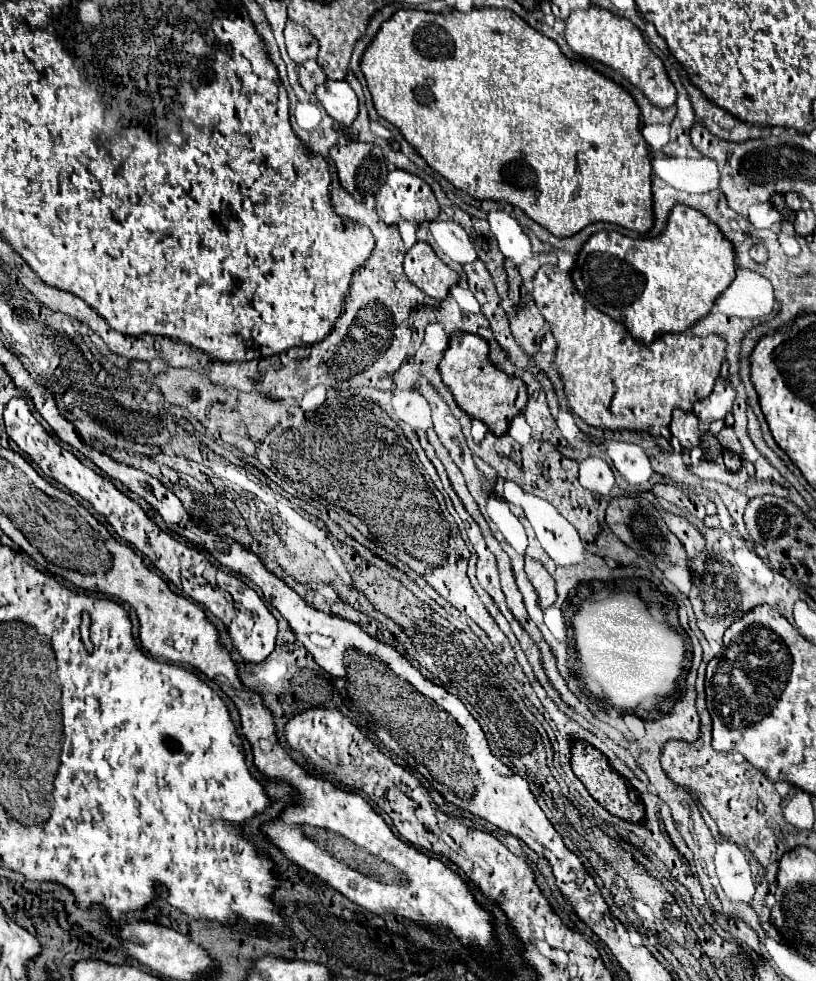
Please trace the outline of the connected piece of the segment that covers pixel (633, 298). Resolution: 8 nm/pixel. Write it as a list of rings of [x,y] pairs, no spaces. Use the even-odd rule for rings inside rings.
[[[675,206],[669,214],[667,226],[653,238],[629,238],[619,232],[593,234],[579,252],[579,262],[571,270],[575,290],[591,302],[597,310],[621,322],[629,334],[641,342],[651,344],[663,334],[679,334],[701,320],[713,306],[715,298],[735,278],[735,252],[729,240],[723,238],[719,228],[711,224],[701,212],[689,206]]]

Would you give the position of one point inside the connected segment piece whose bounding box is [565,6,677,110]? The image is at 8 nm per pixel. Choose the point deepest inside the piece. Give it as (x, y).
(594, 34)

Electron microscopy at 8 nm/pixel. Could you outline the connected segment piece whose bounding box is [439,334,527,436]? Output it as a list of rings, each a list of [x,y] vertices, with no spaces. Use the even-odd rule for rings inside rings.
[[[475,334],[451,336],[449,348],[443,354],[439,372],[443,384],[451,390],[457,406],[471,418],[481,420],[495,436],[503,436],[509,428],[513,416],[521,412],[527,404],[527,388],[519,378],[509,378],[505,372],[499,372],[487,358],[487,342]]]

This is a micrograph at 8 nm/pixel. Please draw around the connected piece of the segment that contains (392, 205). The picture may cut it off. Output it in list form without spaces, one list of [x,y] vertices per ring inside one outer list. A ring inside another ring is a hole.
[[[403,170],[389,172],[387,184],[379,190],[375,208],[385,224],[397,224],[399,220],[423,224],[439,216],[433,190],[421,178]]]

